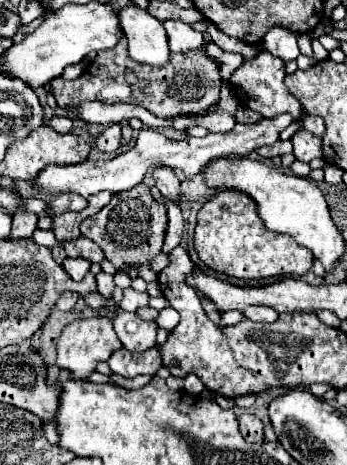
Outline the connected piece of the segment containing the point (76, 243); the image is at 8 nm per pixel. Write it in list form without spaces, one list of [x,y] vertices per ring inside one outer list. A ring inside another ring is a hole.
[[[80,236],[80,238],[72,240],[72,242],[64,242],[62,248],[66,250],[66,254],[68,254],[70,258],[82,256],[82,258],[86,258],[86,260],[90,260],[90,262],[102,262],[102,260],[104,260],[102,250],[98,248],[98,244],[94,244],[92,240],[88,240],[88,238],[84,238],[84,236]]]

